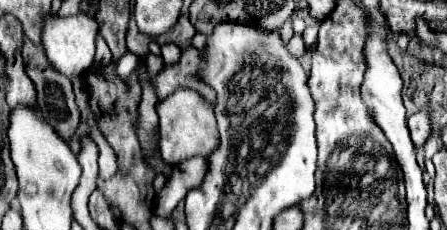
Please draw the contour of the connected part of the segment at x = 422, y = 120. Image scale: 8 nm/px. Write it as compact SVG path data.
M421 110L409 116L409 130L411 130L411 140L419 148L425 144L425 140L431 136L431 114Z

